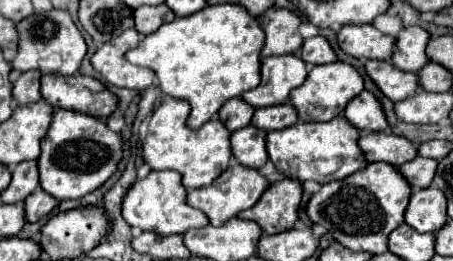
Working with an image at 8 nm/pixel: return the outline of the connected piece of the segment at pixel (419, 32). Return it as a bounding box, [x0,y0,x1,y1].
[392,27,430,73]

